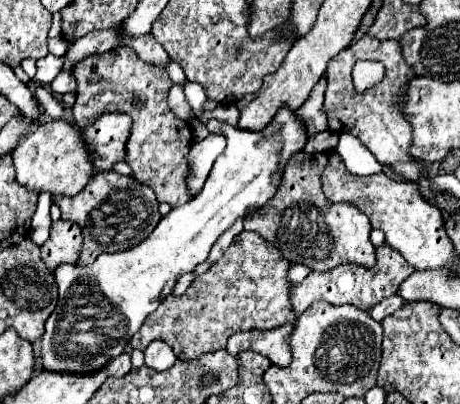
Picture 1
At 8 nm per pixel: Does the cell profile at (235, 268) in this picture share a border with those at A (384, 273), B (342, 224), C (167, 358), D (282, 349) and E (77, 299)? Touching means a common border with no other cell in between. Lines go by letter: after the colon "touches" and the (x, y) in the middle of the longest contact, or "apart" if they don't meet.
A: touches (289, 302)
B: touches (269, 243)
C: touches (164, 342)
D: touches (257, 329)
E: touches (145, 318)

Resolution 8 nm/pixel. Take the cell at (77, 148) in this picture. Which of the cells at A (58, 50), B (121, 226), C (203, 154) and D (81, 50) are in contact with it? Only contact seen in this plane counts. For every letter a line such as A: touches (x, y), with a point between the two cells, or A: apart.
A: apart
B: touches (77, 192)
C: apart
D: apart

